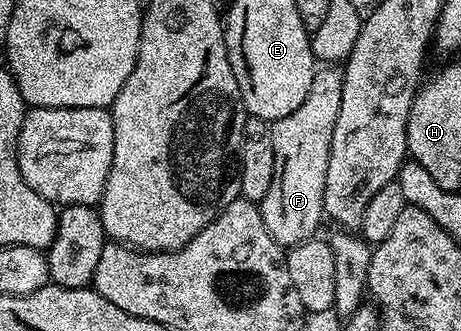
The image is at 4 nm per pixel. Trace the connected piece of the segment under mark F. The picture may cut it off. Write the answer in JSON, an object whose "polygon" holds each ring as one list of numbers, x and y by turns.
{"polygon":[[336,67,317,68,310,83,310,91,298,107,282,119,271,122,274,139,274,179,270,191,259,201,260,214,277,243,282,247,310,241,317,236,316,228,324,216,324,188,326,167,330,159,330,139,342,103,343,72]]}

